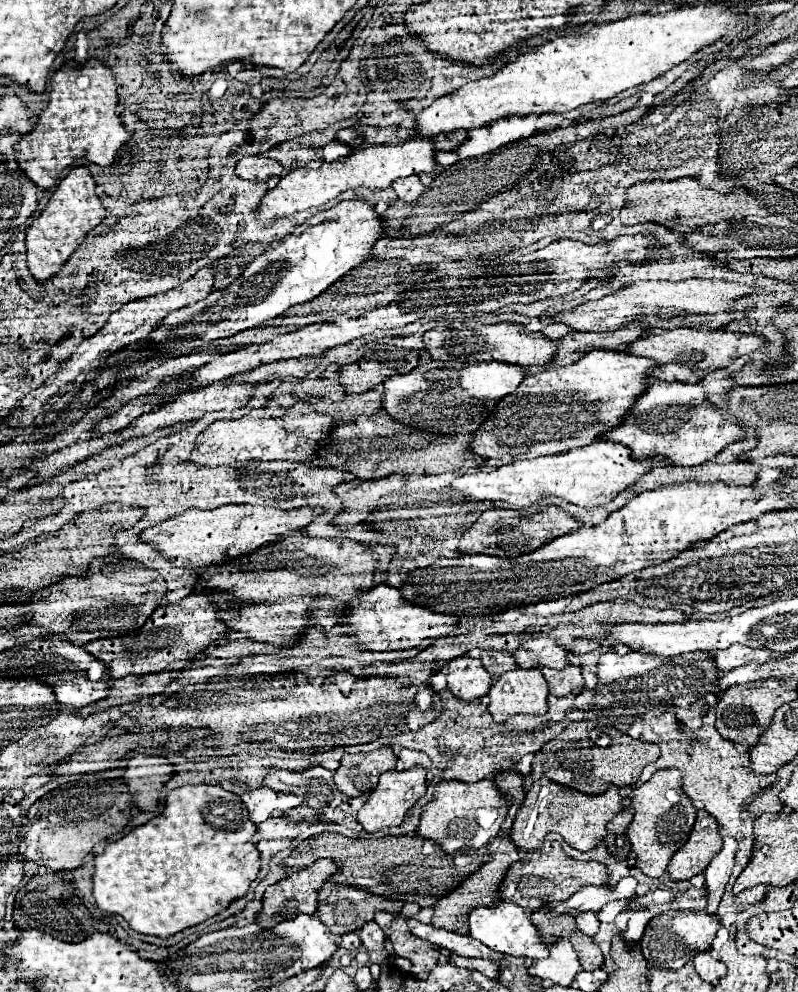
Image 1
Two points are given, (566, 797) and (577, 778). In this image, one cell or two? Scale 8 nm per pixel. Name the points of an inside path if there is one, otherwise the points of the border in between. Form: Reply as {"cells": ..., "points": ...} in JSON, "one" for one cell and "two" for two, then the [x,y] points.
{"cells":"two","points":[[535,781],[539,780],[539,778],[548,778],[550,781],[557,782],[557,784],[592,795],[605,793],[610,785],[618,787]]}

